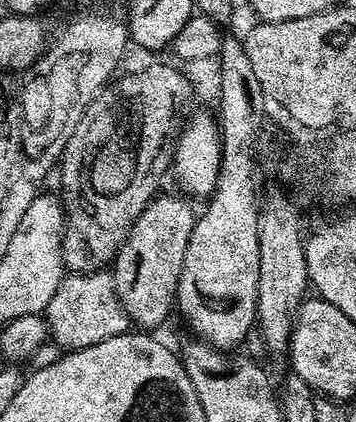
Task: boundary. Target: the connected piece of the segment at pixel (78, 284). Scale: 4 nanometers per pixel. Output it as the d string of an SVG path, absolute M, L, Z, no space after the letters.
M106 269L67 274L63 278L61 285L56 289L52 301L48 301L44 318L49 338L66 351L79 351L88 345L96 345L100 341L108 341L108 337L122 335L131 326L130 318L126 316L126 311L123 309L114 288L114 276Z

